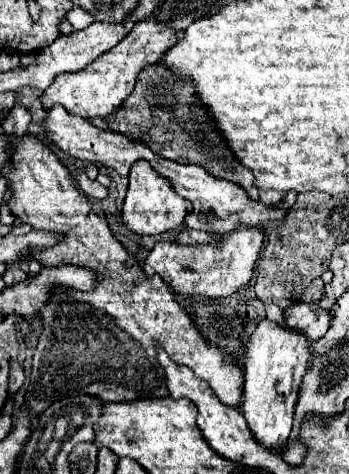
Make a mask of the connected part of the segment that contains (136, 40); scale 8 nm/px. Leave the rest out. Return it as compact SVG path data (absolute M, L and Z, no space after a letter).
M150 16L150 20L142 20L142 24L134 24L134 28L130 30L130 36L126 36L118 46L102 54L92 64L88 64L84 70L56 76L50 88L42 94L44 110L48 112L52 106L62 104L68 114L74 114L80 118L90 120L96 116L110 116L130 96L138 74L146 66L156 64L164 56L164 52L176 44L176 40L178 40L178 34L170 32L170 28L162 28L154 20L154 16Z

